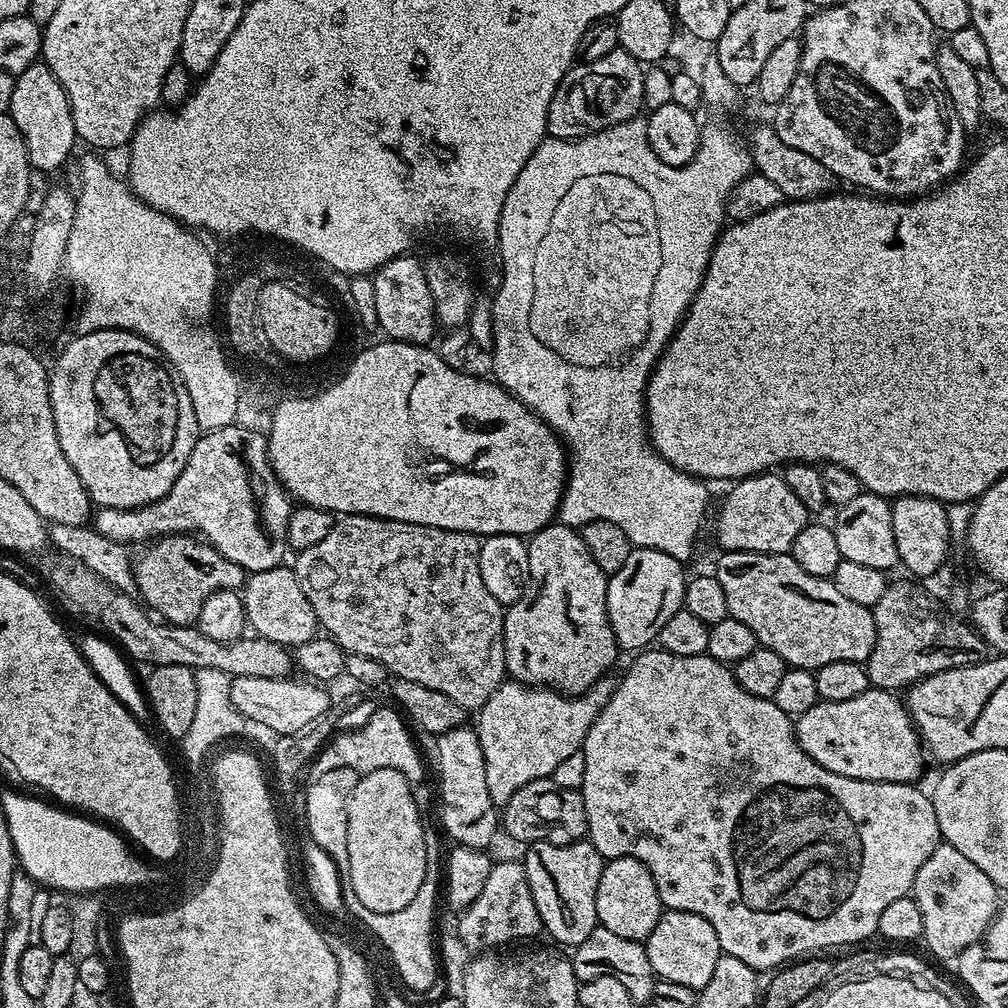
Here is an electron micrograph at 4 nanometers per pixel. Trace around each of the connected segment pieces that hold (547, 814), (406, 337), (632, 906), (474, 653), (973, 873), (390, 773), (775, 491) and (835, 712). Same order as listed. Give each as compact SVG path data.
M550 778L535 780L518 790L514 798L502 808L502 828L509 832L516 840L523 842L535 842L544 840L548 844L575 844L583 841L588 835L588 823L586 822L586 806L583 795L575 788L563 788L558 786Z
M412 254L396 256L376 269L371 277L374 286L374 306L378 306L378 328L390 340L401 340L403 344L431 345L432 331L437 331L434 298L430 286L426 286L423 263Z
M629 856L609 860L598 878L596 895L596 919L599 927L618 934L621 938L630 938L641 942L647 941L648 935L658 926L662 915L662 905L658 886L642 862Z
M344 516L333 523L330 534L322 538L322 542L314 542L306 550L295 557L294 571L302 586L302 594L310 598L310 606L314 606L314 614L318 618L320 628L331 639L337 640L345 653L364 655L373 659L393 677L418 682L418 686L426 686L430 690L438 690L438 694L446 694L458 706L465 710L479 710L485 702L497 692L506 680L506 654L504 653L504 613L505 605L497 602L490 590L482 583L482 570L478 570L478 554L481 537L472 536L468 532L455 532L445 528L431 528L414 522L401 520L383 520L377 516Z
M943 842L930 858L926 858L926 862L922 862L911 895L918 902L918 910L922 910L922 944L940 960L951 961L974 942L984 939L998 911L998 890L994 882L990 882L990 878L986 878L970 858L965 858L959 850L954 850L954 846Z
M379 768L378 770L370 770L361 775L360 781L354 786L354 794L350 794L350 802L348 803L349 826L347 827L347 849L350 854L350 878L354 882L354 891L358 894L359 900L366 905L366 910L370 910L374 914L394 914L395 911L402 910L403 907L410 906L410 902L414 902L414 898L418 894L419 887L426 878L428 873L428 840L424 836L424 824L422 821L422 813L418 810L416 800L412 797L412 786L408 783L407 778L398 770L390 770L389 768Z
M761 474L731 485L732 493L724 500L716 516L716 540L724 552L758 554L791 553L794 538L810 522L809 510L798 500L780 474Z
M869 687L862 694L858 694L858 698L850 698L850 702L826 702L820 700L814 706L810 706L810 710L806 710L806 714L795 717L794 727L796 730L796 740L802 746L802 750L806 750L806 754L810 754L810 758L814 758L816 764L822 765L826 770L830 770L834 774L842 774L846 778L854 778L855 780L869 780L870 782L878 782L879 784L911 784L919 781L919 776L924 772L924 756L926 760L926 748L922 743L922 738L916 730L915 724L912 722L912 716L909 715L905 701L900 700L895 691L887 688Z

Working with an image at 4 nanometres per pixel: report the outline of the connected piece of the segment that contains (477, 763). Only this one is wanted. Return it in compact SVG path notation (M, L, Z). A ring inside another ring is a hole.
M471 727L455 728L442 734L435 741L436 756L440 759L440 792L438 788L438 808L440 820L448 831L448 836L459 847L487 849L488 843L498 832L498 806L490 798L486 786L486 762L482 758L480 737Z

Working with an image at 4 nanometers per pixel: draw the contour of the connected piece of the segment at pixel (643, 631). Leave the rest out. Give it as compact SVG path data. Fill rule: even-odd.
M633 547L622 570L608 577L606 610L614 638L621 649L631 654L647 649L659 637L662 626L684 606L685 565L662 554L662 550Z

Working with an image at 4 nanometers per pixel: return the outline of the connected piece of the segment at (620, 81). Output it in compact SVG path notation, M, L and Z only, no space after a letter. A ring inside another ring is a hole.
M615 48L598 62L573 63L548 107L548 136L554 140L578 140L618 122L632 120L644 108L642 78L645 65L623 48Z

